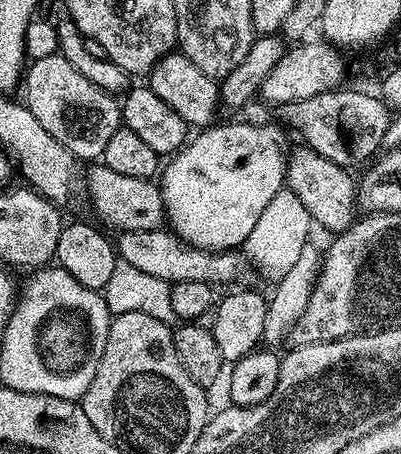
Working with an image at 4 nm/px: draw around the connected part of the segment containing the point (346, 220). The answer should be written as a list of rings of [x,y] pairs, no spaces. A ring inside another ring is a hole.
[[[298,146],[287,155],[286,158],[286,178],[285,187],[292,190],[292,194],[296,194],[296,198],[300,198],[300,202],[304,202],[304,210],[308,210],[311,221],[315,225],[318,224],[322,228],[327,228],[330,234],[343,232],[344,229],[350,227],[356,219],[356,180],[354,180],[347,169],[336,166],[336,162],[328,162],[328,158],[316,154],[312,149],[305,146]]]

